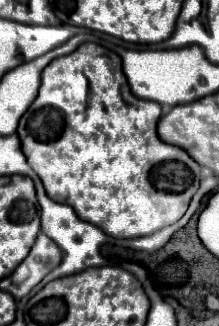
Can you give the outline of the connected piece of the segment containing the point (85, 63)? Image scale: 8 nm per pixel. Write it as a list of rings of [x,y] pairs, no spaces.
[[[86,42],[82,44],[80,48],[76,48],[76,52],[68,54],[68,56],[62,56],[62,58],[56,58],[52,60],[44,72],[42,72],[42,84],[40,84],[40,92],[38,92],[38,98],[32,102],[32,106],[28,108],[28,112],[20,118],[20,126],[18,126],[18,136],[20,136],[20,142],[22,142],[22,150],[28,158],[28,164],[34,168],[34,172],[40,176],[48,196],[60,204],[68,204],[76,210],[76,214],[82,218],[82,220],[88,220],[90,224],[96,224],[100,230],[108,232],[110,236],[114,238],[128,238],[128,236],[148,236],[152,232],[158,232],[174,222],[178,222],[184,212],[188,210],[188,204],[192,200],[192,196],[198,192],[200,188],[200,180],[202,180],[202,174],[200,174],[200,164],[194,162],[190,158],[190,154],[186,150],[182,150],[180,146],[172,146],[172,144],[166,144],[158,138],[158,132],[156,132],[156,126],[158,126],[158,120],[162,116],[162,108],[160,104],[156,102],[150,102],[150,100],[140,100],[136,98],[130,88],[128,88],[128,80],[122,72],[122,60],[118,54],[110,52],[108,48],[104,46],[98,46],[98,44],[92,44],[92,42]]]

